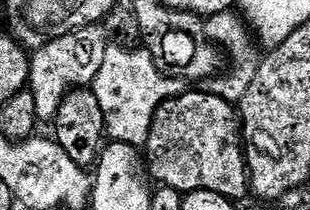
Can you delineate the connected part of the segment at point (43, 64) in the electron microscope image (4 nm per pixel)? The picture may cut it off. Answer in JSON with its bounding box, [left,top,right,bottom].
[27,24,106,122]

